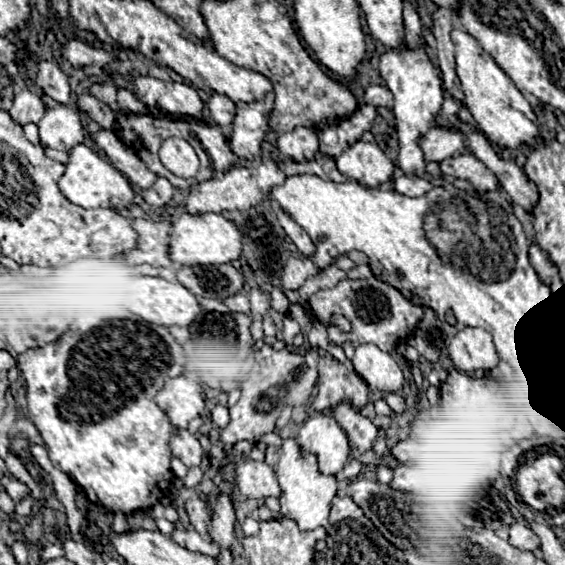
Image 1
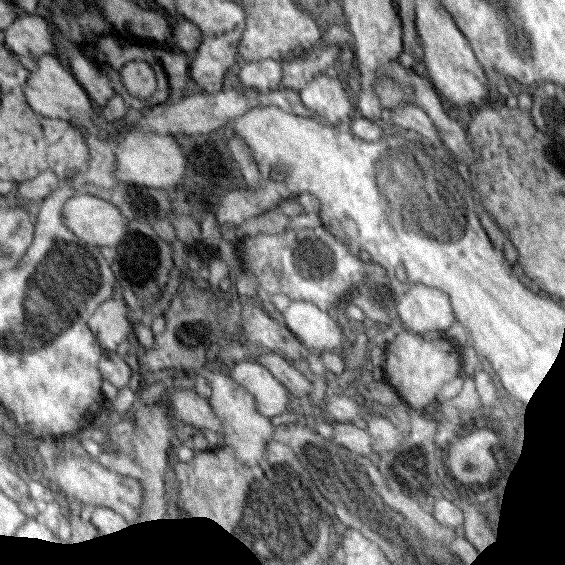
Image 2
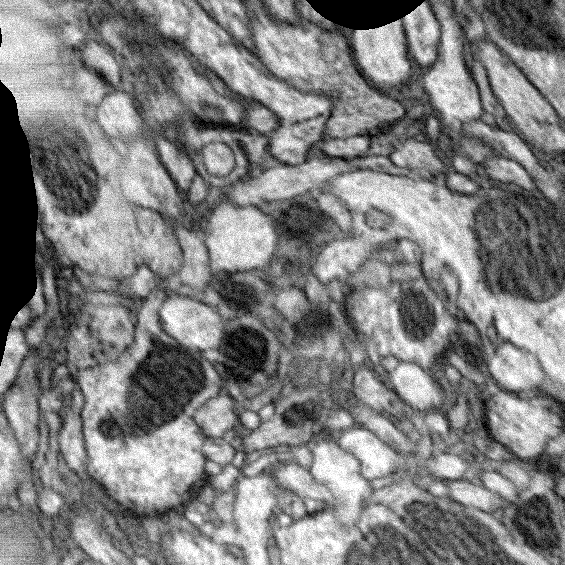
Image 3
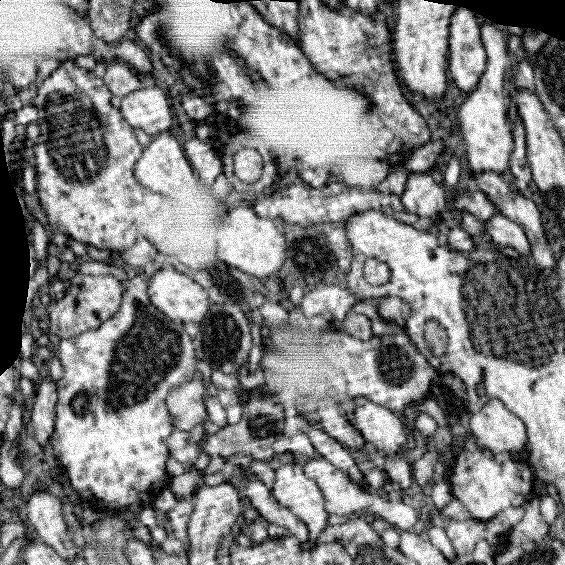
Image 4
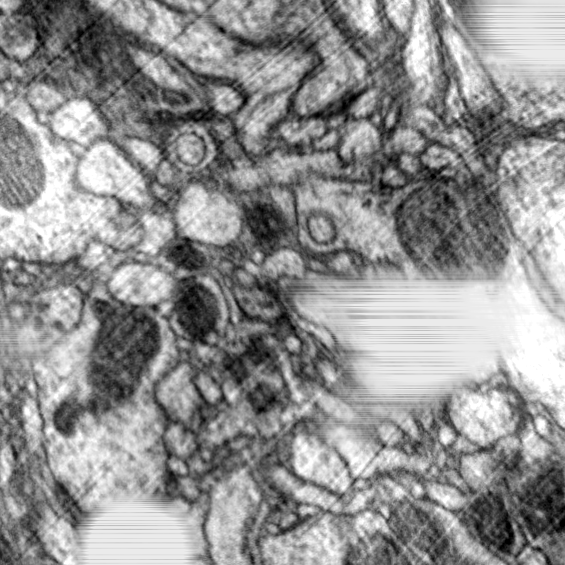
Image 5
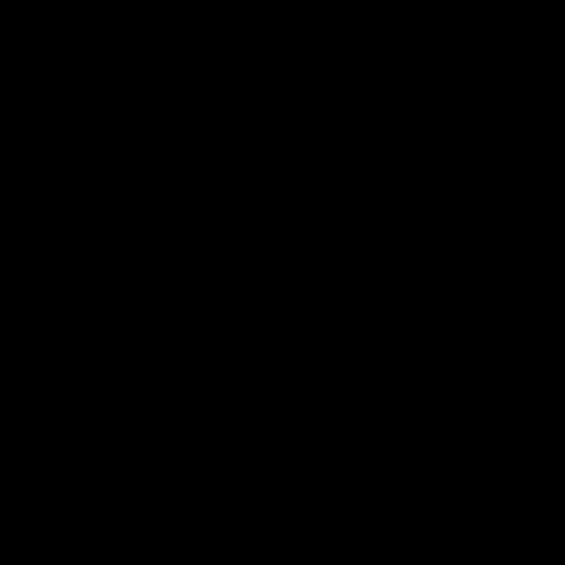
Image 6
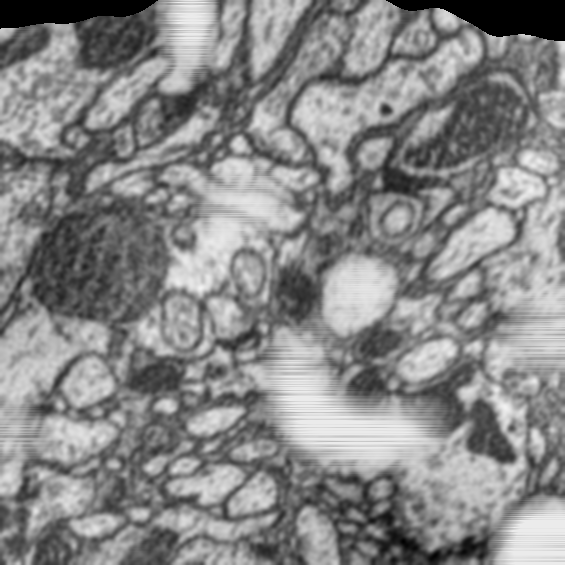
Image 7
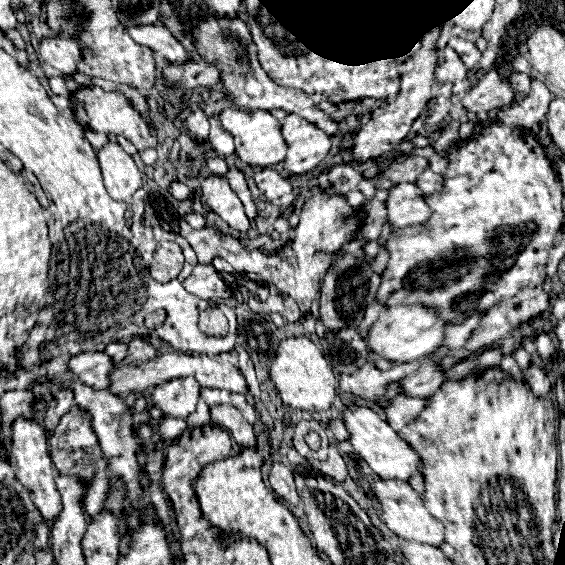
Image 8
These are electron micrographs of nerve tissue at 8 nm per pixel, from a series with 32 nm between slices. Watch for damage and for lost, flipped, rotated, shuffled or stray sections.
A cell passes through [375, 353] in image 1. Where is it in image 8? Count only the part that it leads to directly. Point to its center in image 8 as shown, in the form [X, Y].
[225, 203]

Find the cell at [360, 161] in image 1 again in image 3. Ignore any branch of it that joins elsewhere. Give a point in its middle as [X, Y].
[415, 155]

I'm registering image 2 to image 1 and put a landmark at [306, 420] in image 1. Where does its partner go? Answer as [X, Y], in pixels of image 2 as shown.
[236, 363]

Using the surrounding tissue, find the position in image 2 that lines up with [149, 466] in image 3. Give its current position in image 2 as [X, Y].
[46, 384]

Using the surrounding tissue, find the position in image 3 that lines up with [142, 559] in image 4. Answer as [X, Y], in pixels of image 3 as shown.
[193, 555]

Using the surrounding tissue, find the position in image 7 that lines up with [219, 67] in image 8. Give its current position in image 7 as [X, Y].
[146, 524]

